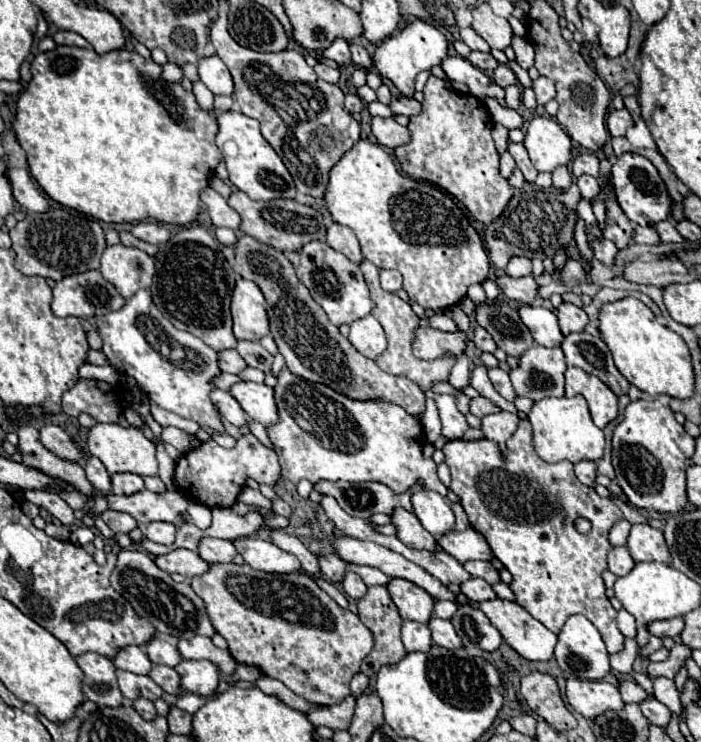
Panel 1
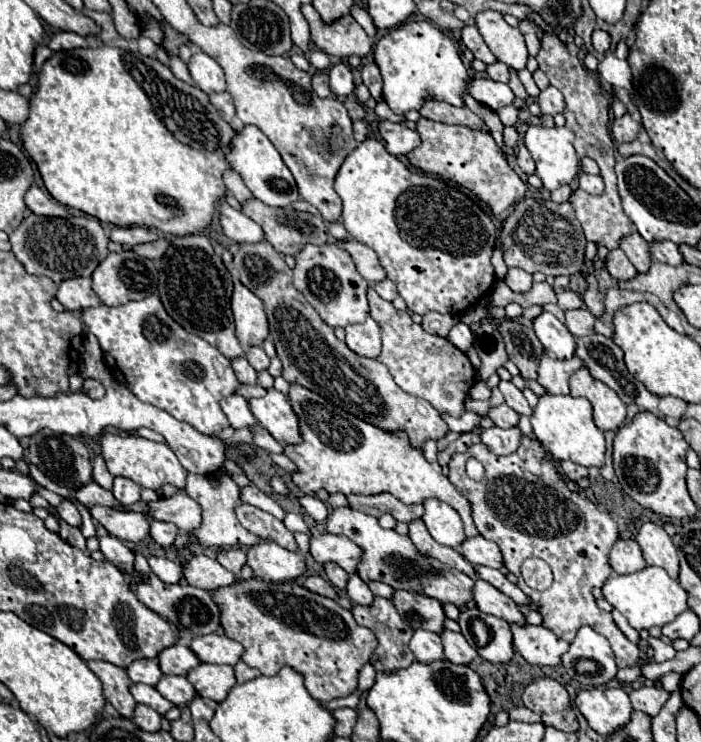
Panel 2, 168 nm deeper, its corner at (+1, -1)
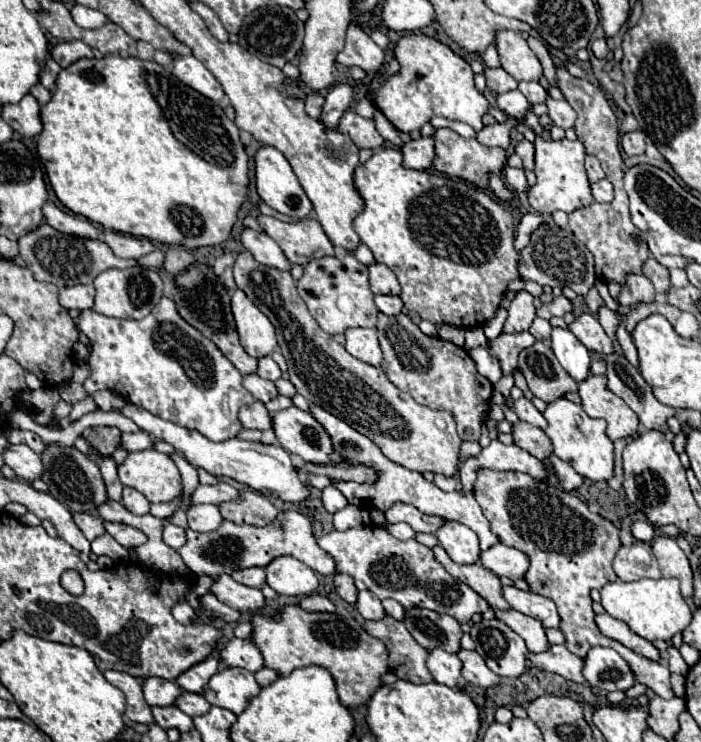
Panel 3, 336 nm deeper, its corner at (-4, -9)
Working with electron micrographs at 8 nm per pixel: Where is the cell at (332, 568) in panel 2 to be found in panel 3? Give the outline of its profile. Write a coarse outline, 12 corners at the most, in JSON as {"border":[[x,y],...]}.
{"border":[[336,574],[334,586],[342,600],[356,604],[358,590],[348,574]]}

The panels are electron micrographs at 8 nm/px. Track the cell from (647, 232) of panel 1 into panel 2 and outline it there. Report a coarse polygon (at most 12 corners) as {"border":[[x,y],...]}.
{"border":[[669,240],[649,244],[659,262],[679,266],[683,262],[677,244]]}

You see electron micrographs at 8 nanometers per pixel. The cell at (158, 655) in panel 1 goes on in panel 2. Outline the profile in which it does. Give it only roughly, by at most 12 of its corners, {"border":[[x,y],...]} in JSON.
{"border":[[181,644],[159,652],[163,674],[183,674],[199,664],[199,658]]}

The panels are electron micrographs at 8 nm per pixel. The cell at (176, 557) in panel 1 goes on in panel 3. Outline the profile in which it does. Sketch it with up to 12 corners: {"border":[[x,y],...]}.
{"border":[[228,574],[214,582],[218,600],[240,612],[266,608],[258,588],[242,586]]}

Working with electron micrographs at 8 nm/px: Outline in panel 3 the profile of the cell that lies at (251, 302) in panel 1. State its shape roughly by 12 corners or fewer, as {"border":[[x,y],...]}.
{"border":[[232,294],[240,344],[250,356],[278,346],[272,322],[246,298]]}

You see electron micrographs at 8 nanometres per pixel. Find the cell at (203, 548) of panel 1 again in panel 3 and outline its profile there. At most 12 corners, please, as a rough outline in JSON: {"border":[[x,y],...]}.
{"border":[[264,568],[238,570],[232,578],[244,586],[262,588]]}

